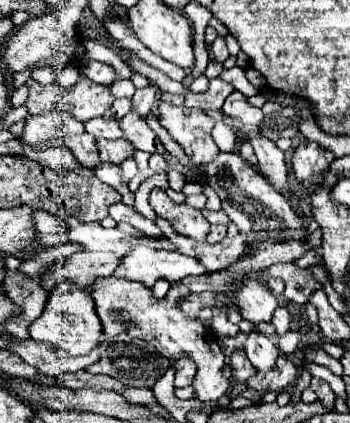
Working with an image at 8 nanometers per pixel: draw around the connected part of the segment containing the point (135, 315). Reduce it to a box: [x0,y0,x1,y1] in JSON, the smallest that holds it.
[90,277,230,405]

